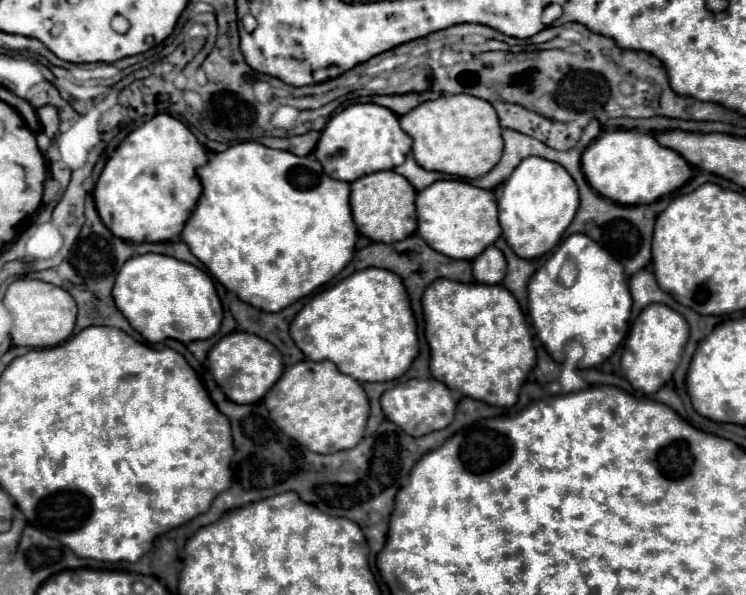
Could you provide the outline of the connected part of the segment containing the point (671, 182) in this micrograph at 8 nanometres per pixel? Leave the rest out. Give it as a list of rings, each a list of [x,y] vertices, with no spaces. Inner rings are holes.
[[[611,129],[603,131],[581,157],[581,169],[587,183],[605,199],[619,205],[647,205],[673,193],[691,179],[691,165],[675,151],[657,143],[653,135]]]

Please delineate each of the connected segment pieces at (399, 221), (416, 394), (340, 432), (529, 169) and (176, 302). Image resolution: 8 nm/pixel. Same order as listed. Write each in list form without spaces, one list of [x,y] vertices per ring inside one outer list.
[[[377,171],[359,177],[355,183],[351,183],[351,211],[357,231],[377,243],[397,243],[407,239],[417,229],[415,195],[417,191],[411,187],[411,183],[407,183],[407,179],[395,171]]]
[[[415,379],[411,383],[399,383],[393,389],[385,391],[381,395],[381,409],[385,417],[401,427],[411,437],[423,437],[431,431],[445,429],[455,415],[455,401],[451,397],[451,391],[443,387],[443,383],[435,379]]]
[[[305,359],[297,365],[287,367],[285,373],[281,375],[281,379],[271,387],[271,391],[267,391],[263,403],[269,409],[271,421],[287,437],[295,439],[297,443],[301,443],[309,451],[323,453],[323,455],[331,455],[331,453],[339,453],[339,451],[355,447],[365,433],[365,423],[369,417],[369,401],[367,401],[367,395],[365,395],[361,383],[351,379],[349,375],[343,375],[331,361],[315,363],[315,361]]]
[[[523,159],[503,183],[499,197],[499,223],[509,247],[521,259],[537,259],[547,255],[571,225],[579,207],[579,193],[571,175],[547,159]]]
[[[147,253],[131,257],[119,271],[113,287],[113,299],[131,327],[149,343],[177,339],[191,343],[209,339],[219,331],[223,309],[211,277],[195,265],[179,259]]]

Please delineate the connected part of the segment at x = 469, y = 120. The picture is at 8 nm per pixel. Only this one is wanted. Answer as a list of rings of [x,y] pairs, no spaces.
[[[441,95],[435,101],[425,101],[407,115],[399,117],[401,129],[413,139],[413,157],[427,171],[475,179],[489,173],[503,153],[501,127],[491,103],[473,95]]]

